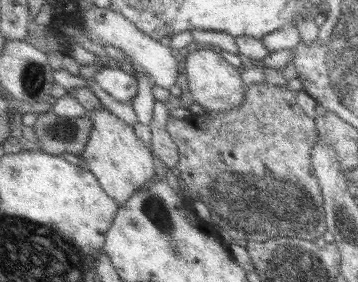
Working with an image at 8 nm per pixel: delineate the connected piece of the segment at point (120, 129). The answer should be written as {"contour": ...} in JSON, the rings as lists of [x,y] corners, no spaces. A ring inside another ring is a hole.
{"contour":[[[105,108],[91,111],[91,115],[86,117],[91,122],[92,131],[85,148],[80,152],[84,167],[95,176],[105,194],[114,198],[117,206],[123,206],[127,198],[156,179],[151,147],[138,137],[133,127],[123,123]]]}

